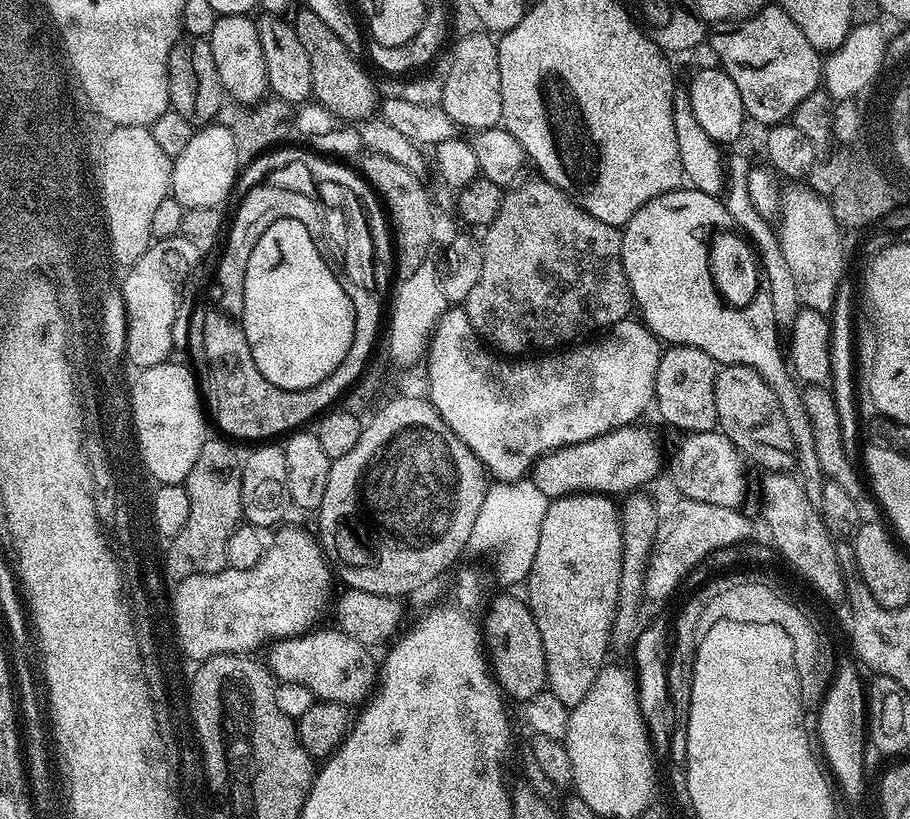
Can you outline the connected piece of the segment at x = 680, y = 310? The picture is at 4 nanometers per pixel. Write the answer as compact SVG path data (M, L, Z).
M681 186L658 198L650 198L650 202L623 225L620 257L632 287L633 301L644 311L643 323L665 345L697 348L710 354L717 365L741 364L753 368L763 380L776 380L776 384L780 384L780 380L790 373L790 368L776 341L778 325L773 303L757 257L751 254L745 258L744 264L740 264L740 238L741 233L723 199L702 194L691 186Z

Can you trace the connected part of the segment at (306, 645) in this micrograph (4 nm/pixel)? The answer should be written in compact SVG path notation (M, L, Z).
M335 627L328 628L325 632L314 630L302 636L295 636L289 640L279 640L271 645L267 667L273 677L280 682L298 682L306 686L306 690L312 692L317 701L333 700L336 704L345 706L359 705L369 699L370 693L378 684L378 660L371 656L369 649L360 644L354 638L350 638L345 632L337 630Z

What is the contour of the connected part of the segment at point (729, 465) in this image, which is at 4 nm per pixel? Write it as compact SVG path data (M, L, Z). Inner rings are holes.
M694 432L683 437L676 452L676 488L681 497L710 502L714 506L739 509L748 492L748 476L744 473L745 457L723 432Z

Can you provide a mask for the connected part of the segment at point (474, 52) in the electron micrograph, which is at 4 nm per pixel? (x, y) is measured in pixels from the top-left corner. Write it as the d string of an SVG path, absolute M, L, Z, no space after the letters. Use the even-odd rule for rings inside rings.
M479 31L462 37L453 46L452 60L447 61L446 86L442 86L439 103L446 114L450 114L457 129L472 128L473 133L497 127L502 121L502 74L498 66L497 41L487 31Z

